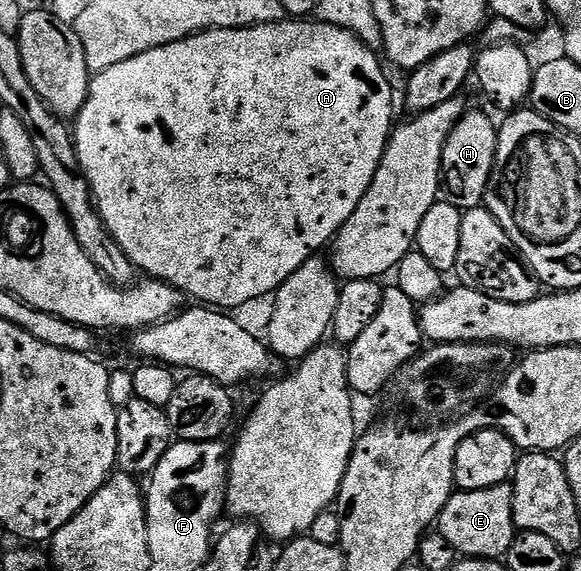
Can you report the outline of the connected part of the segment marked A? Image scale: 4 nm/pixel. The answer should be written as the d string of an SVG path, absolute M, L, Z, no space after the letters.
M269 19L265 25L256 24L254 27L246 27L245 29L211 29L205 33L196 33L192 37L175 41L169 45L154 47L150 51L142 51L142 55L134 55L134 59L126 59L126 63L114 63L114 67L97 73L91 78L88 86L88 98L84 100L80 112L74 118L74 144L80 170L84 172L84 177L88 180L90 188L92 188L92 200L96 203L96 209L100 212L100 217L104 220L104 225L110 231L110 235L118 243L118 247L122 247L122 251L126 251L126 255L141 274L158 281L165 281L167 285L173 285L176 289L179 289L181 294L188 296L189 293L196 300L193 302L203 303L205 306L215 307L221 311L236 311L232 309L246 304L247 301L256 301L259 297L266 296L267 293L268 296L275 294L280 284L286 279L290 279L290 275L294 275L294 271L298 271L298 267L302 267L307 263L309 257L319 254L323 245L325 248L331 242L338 230L346 223L346 219L350 219L350 215L354 215L354 207L358 207L362 195L366 195L366 191L380 166L384 148L388 146L388 136L392 134L394 128L394 120L392 121L392 85L388 82L383 67L380 66L381 58L373 50L363 45L350 31L325 21L319 19L283 20Z

